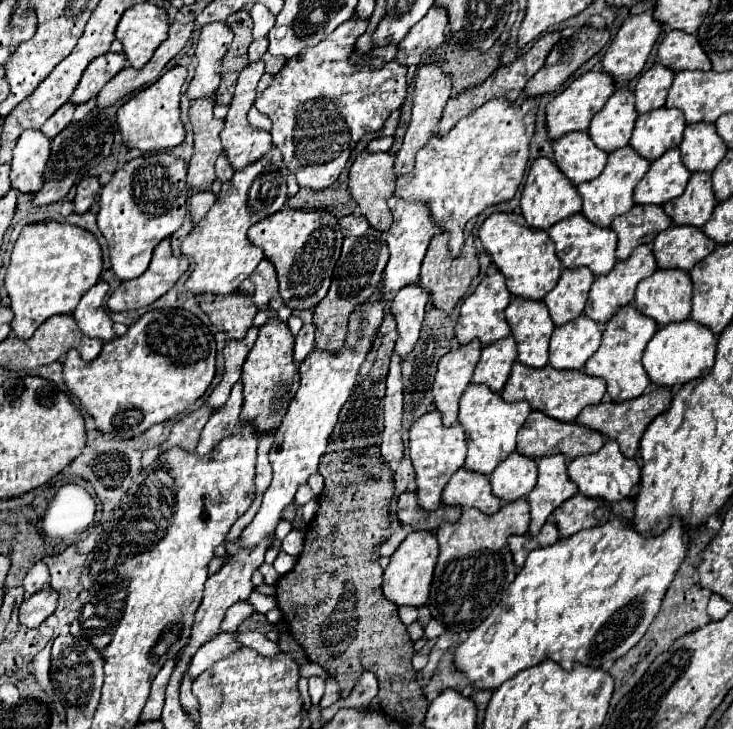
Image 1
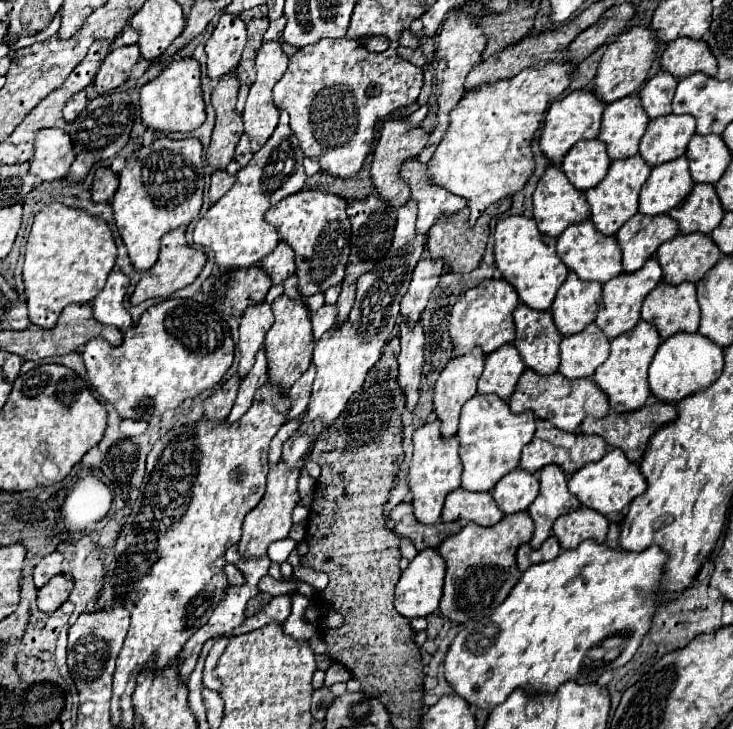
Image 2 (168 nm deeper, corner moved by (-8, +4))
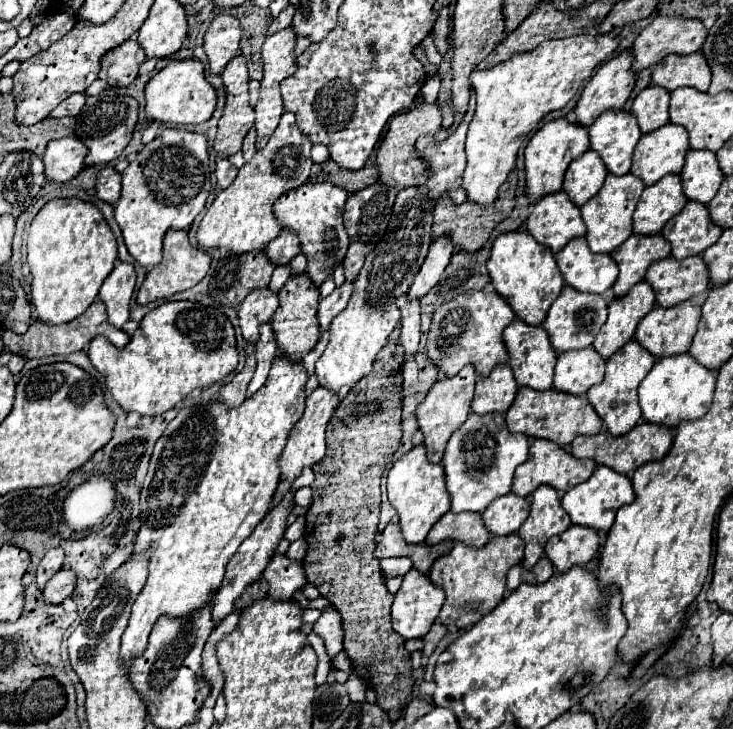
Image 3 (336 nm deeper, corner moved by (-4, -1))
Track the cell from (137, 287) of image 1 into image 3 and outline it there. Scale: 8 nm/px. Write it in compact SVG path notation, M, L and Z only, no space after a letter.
M181 229L167 231L165 241L163 241L163 261L147 273L143 285L141 285L141 289L137 293L137 303L145 305L145 303L165 299L165 297L171 297L171 295L175 295L179 291L187 291L191 287L195 287L207 275L211 259L213 257L209 253L203 253L203 251L195 249L189 243L187 231L181 231Z

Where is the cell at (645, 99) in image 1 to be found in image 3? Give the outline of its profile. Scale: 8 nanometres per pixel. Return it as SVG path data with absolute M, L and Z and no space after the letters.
M649 85L643 89L635 101L633 101L633 111L631 111L639 123L641 133L651 133L663 125L669 123L669 93L663 91L661 87Z

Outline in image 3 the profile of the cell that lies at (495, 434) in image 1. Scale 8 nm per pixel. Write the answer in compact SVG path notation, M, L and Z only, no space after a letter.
M471 413L459 431L447 443L443 455L445 483L451 497L451 511L483 513L497 497L511 491L515 469L527 461L529 439L523 433L509 433L503 415L475 415Z

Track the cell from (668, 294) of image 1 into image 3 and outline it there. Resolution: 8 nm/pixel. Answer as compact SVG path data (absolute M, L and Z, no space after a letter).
M691 301L681 303L679 307L669 307L667 311L663 311L661 307L653 307L637 325L635 331L635 341L639 345L643 345L651 355L655 355L657 359L661 357L671 357L671 355L681 355L687 353L693 341L693 335L697 331L697 323L701 319L701 307L693 305Z

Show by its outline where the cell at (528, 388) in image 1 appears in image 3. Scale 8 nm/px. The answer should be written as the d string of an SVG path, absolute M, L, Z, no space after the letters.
M529 387L519 389L511 409L505 413L505 421L511 433L523 433L533 439L549 439L559 447L567 447L577 435L597 435L603 427L599 415L585 397L567 395L555 389L541 393Z

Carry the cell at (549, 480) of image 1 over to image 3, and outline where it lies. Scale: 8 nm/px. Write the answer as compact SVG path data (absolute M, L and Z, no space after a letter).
M541 485L531 495L531 513L523 527L519 529L519 537L525 541L525 559L523 567L533 567L541 557L545 543L553 537L563 533L571 521L561 507L559 493L553 487Z

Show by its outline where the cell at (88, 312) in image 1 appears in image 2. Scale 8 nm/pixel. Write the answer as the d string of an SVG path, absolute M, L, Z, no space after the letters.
M113 270L107 278L105 288L91 302L93 318L99 320L101 324L109 324L119 330L129 328L131 316L127 314L127 310L123 306L127 286L129 286L129 278L121 270Z

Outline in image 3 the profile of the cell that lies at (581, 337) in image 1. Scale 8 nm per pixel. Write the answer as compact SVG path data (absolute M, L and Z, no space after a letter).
M579 349L579 351L567 351L567 355L559 355L555 365L555 383L553 387L557 391L565 391L571 395L585 395L591 385L599 385L605 375L605 359L593 349Z

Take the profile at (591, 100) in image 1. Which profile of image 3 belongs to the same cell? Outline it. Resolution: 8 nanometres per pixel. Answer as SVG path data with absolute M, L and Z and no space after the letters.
M555 119L543 125L525 147L525 195L529 203L539 201L545 195L561 191L563 175L569 167L569 163L577 157L581 157L589 149L589 135L587 127L581 127L577 123L569 123L567 119Z

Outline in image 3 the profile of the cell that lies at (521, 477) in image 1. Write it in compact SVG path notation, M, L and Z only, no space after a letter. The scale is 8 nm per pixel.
M503 495L503 499L495 499L487 511L483 511L483 523L491 535L511 535L519 531L523 521L529 515L529 501L517 495Z

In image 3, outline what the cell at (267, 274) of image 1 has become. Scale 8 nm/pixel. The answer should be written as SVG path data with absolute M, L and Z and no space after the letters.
M283 229L271 243L267 243L265 247L271 263L275 265L287 265L299 251L299 237L295 235L295 231L287 231Z

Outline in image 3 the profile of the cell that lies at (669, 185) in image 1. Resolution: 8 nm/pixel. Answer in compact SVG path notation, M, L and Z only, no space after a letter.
M667 175L659 183L645 187L633 213L635 235L659 235L663 225L687 205L679 175Z

